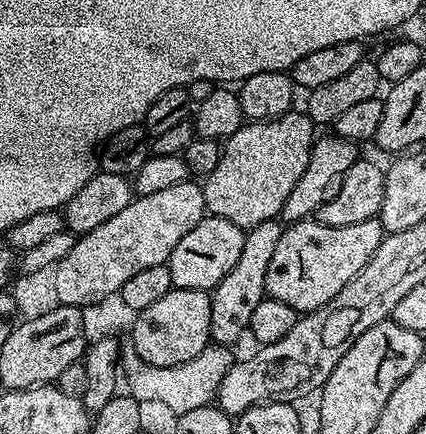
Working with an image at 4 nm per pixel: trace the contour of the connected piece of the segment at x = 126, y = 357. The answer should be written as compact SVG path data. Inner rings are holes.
M132 346L120 353L120 367L123 369L123 380L129 383L128 395L141 401L142 405L158 404L161 408L173 412L174 417L187 414L187 410L195 410L204 404L213 404L217 400L217 387L223 382L227 370L235 362L235 356L225 346L210 346L203 349L191 362L183 362L179 366L151 367Z

